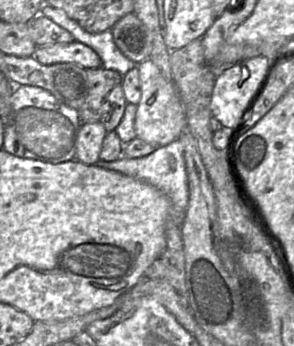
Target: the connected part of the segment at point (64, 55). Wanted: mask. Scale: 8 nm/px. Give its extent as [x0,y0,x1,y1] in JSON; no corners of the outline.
[33,41,102,69]

